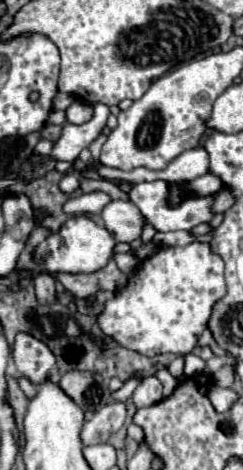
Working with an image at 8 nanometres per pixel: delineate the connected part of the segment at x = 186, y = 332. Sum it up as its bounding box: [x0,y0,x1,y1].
[98,242,224,368]

